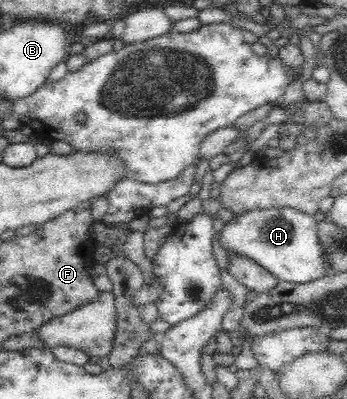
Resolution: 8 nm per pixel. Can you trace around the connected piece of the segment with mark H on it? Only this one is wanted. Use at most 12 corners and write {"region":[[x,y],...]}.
{"region":[[292,208],[235,214],[226,253],[278,280],[329,274],[313,216]]}

